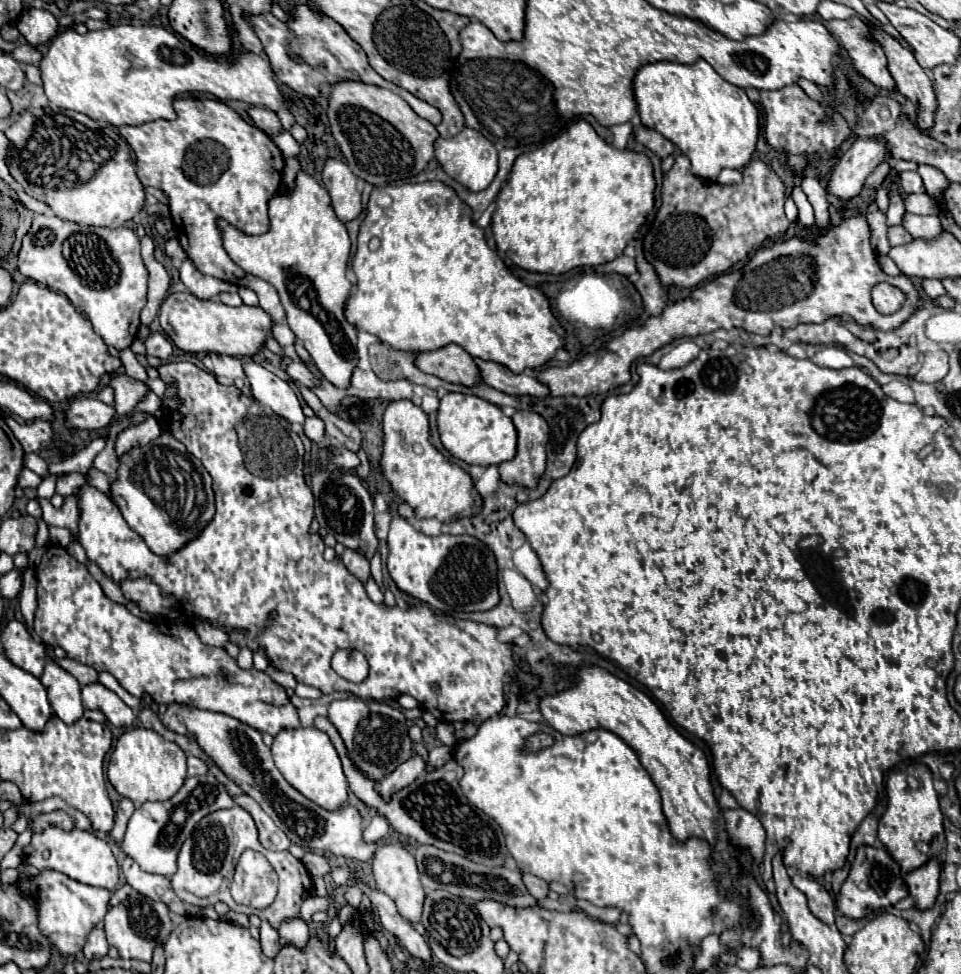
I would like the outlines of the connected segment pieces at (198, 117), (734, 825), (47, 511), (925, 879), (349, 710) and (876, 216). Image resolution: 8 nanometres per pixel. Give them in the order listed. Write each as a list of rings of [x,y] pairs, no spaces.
[[[177,97],[175,111],[177,119],[173,121],[153,121],[119,129],[135,153],[141,183],[159,187],[169,197],[175,235],[201,273],[233,285],[247,285],[257,293],[259,307],[273,321],[285,321],[285,309],[275,287],[245,273],[231,261],[217,227],[217,221],[223,219],[247,235],[263,235],[269,231],[267,203],[281,187],[281,171],[285,165],[281,151],[261,129],[243,121],[221,101]]]
[[[723,809],[723,819],[731,843],[747,847],[755,863],[761,863],[765,853],[765,829],[761,821],[745,809]]]
[[[77,495],[65,497],[65,501],[59,509],[55,509],[48,499],[39,499],[39,503],[41,503],[43,519],[45,519],[47,525],[65,527],[65,529],[71,531],[71,537],[77,539],[77,535],[79,535],[79,517],[81,517]]]
[[[931,859],[919,869],[905,875],[905,881],[909,885],[909,895],[915,899],[915,905],[919,909],[931,909],[937,893],[939,893],[939,873],[943,863],[939,859]]]
[[[357,697],[339,699],[329,705],[329,721],[335,725],[335,729],[343,737],[347,755],[353,761],[353,765],[361,773],[365,773],[367,779],[375,783],[387,777],[401,763],[405,763],[417,753],[415,743],[407,733],[409,727],[403,713],[389,705],[383,705],[377,701],[363,701]]]
[[[869,203],[867,207],[867,223],[869,223],[869,229],[871,229],[871,245],[875,249],[877,255],[887,255],[891,245],[887,241],[887,221],[885,221],[885,213],[879,211],[877,203]]]

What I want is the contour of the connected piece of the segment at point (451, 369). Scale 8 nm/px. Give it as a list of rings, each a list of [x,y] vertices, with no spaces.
[[[447,345],[437,351],[419,353],[417,367],[423,373],[429,373],[443,381],[453,381],[465,387],[473,387],[481,377],[481,371],[475,365],[473,357],[459,345]]]

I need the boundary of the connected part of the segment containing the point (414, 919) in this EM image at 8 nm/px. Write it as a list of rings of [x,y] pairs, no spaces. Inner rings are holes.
[[[385,843],[381,849],[377,849],[375,859],[373,859],[373,875],[377,881],[377,889],[383,891],[385,895],[389,895],[395,905],[399,915],[409,921],[411,925],[417,925],[421,921],[421,911],[423,911],[423,901],[425,901],[425,891],[421,887],[421,879],[419,879],[419,871],[415,865],[415,857],[411,855],[411,851],[407,851],[403,845],[399,843]]]

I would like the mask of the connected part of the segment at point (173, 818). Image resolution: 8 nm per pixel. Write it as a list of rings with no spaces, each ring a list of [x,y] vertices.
[[[213,775],[203,777],[187,777],[183,787],[167,801],[143,803],[129,819],[125,839],[121,843],[123,853],[133,857],[139,867],[147,873],[157,873],[171,877],[177,871],[177,853],[183,841],[193,833],[195,825],[209,813],[233,807],[233,799],[225,793],[225,785],[221,785]]]

